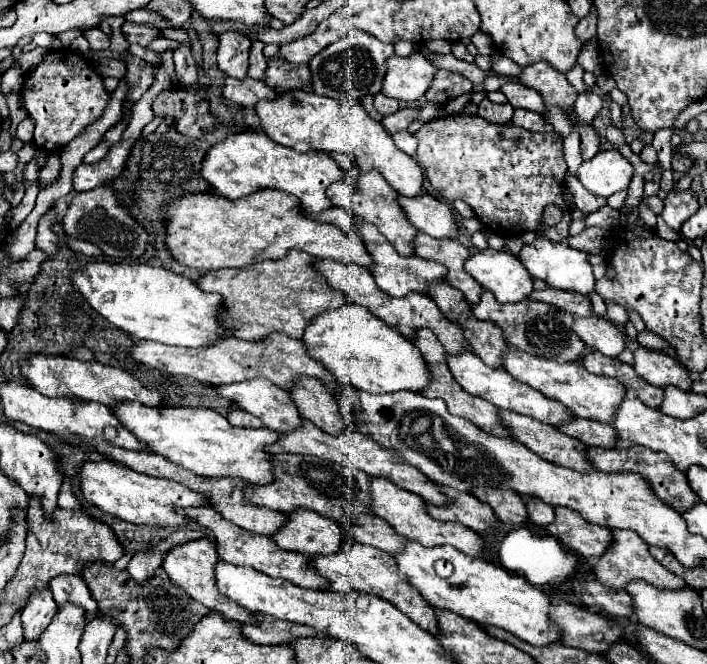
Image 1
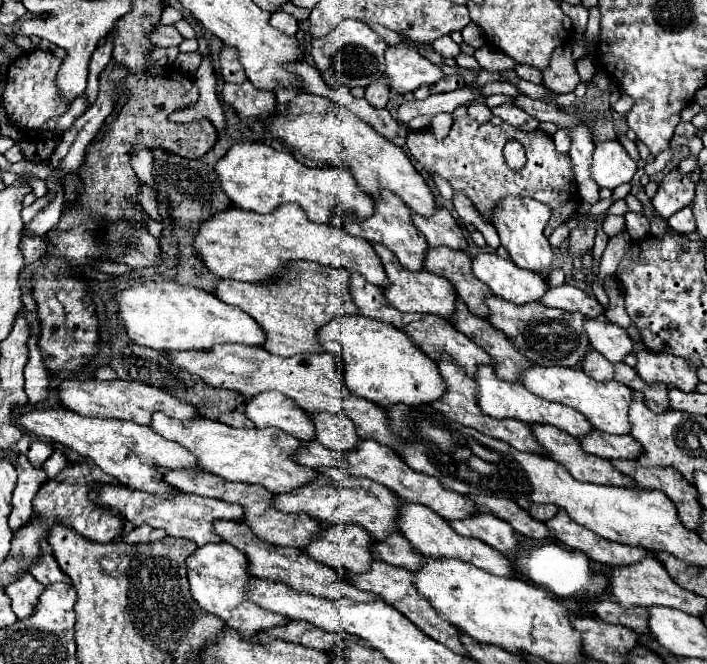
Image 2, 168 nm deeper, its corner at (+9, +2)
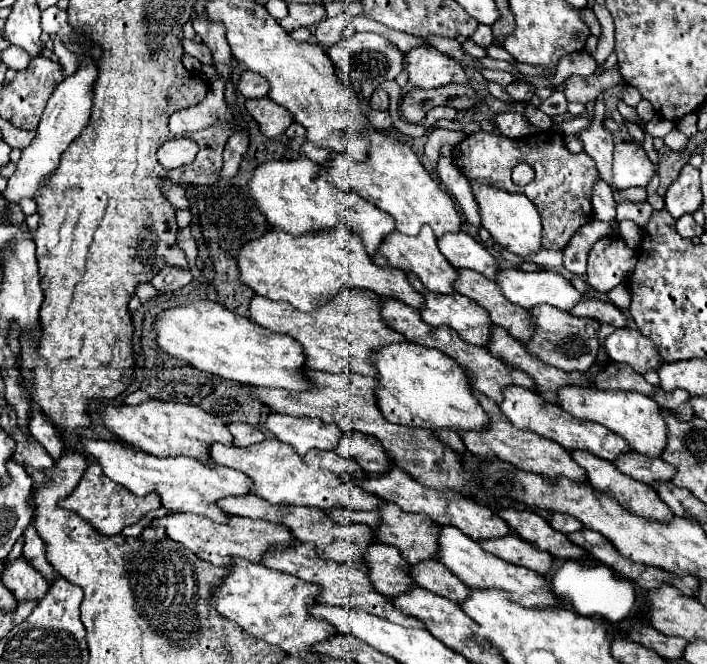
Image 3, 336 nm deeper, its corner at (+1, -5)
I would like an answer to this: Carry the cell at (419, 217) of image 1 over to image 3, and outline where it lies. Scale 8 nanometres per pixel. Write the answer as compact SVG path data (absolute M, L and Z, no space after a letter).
M464 231L444 233L444 237L438 239L438 247L456 269L474 269L490 279L494 279L498 271L496 259Z

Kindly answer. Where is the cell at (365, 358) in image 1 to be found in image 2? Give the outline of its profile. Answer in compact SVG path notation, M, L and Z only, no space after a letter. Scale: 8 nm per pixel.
M366 316L334 318L320 330L320 342L330 354L338 354L340 342L348 388L356 396L362 396L364 400L370 400L378 406L424 406L440 400L442 390L446 390L446 382L438 372L438 364L392 324L378 322Z

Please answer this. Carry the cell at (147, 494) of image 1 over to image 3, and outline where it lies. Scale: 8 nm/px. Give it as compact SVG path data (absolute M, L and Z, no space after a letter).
M170 513L164 517L156 517L150 521L154 529L166 527L166 535L192 553L196 553L200 559L212 563L212 565L228 565L232 557L242 557L252 563L260 563L264 551L268 549L270 543L280 543L280 545L290 545L294 541L292 533L280 525L280 523L270 523L264 519L248 519L242 515L230 515L226 523L214 523L206 517L200 515L190 515L190 513Z

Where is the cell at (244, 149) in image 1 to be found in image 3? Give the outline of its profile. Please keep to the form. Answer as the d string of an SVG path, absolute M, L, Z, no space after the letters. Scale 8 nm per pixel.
M306 157L292 161L266 161L254 167L248 181L248 191L258 205L258 211L268 219L270 227L298 235L342 225L362 239L368 255L374 255L380 241L396 227L394 219L390 219L386 211L380 211L354 191L342 191L334 187L326 177L326 169L318 167Z

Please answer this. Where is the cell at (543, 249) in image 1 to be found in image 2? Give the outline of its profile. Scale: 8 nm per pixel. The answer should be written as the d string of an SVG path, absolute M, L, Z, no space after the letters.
M506 196L506 200L500 200L498 210L492 212L490 222L498 230L498 236L502 240L502 246L512 256L512 262L520 268L528 268L534 272L542 272L546 266L554 262L554 252L542 234L542 228L546 226L550 218L550 208L546 204L540 204L526 196Z

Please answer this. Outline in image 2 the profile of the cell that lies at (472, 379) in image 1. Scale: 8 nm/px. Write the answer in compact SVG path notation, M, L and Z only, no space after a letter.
M480 366L478 376L476 376L476 384L478 384L478 404L480 404L482 412L486 412L488 416L514 418L514 420L520 420L526 424L550 424L550 426L556 426L556 428L568 432L574 438L586 436L586 432L592 432L592 424L586 420L586 416L582 416L574 408L568 408L568 406L562 406L556 402L548 402L548 400L528 392L518 382L500 380L498 376L494 376L492 366Z

